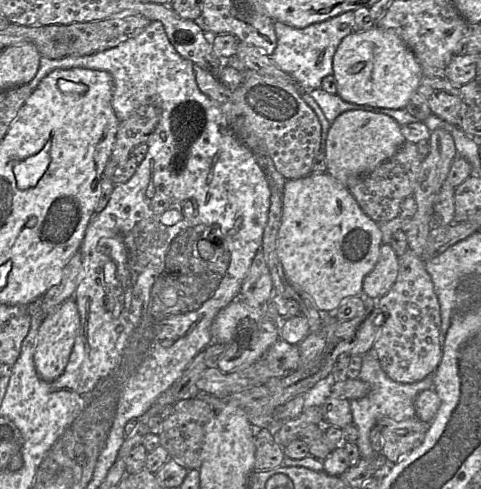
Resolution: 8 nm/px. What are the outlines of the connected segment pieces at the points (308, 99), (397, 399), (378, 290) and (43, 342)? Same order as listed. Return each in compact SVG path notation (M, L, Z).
M347 11L325 21L311 24L305 28L295 28L285 23L274 21L277 46L270 56L274 65L290 75L301 89L301 98L317 115L321 124L320 150L325 155L326 139L330 127L323 111L313 97L306 91L321 87L322 79L332 75L333 56L347 35L353 32L354 11Z
M373 349L362 355L362 367L358 379L369 383L371 391L364 398L350 401L353 425L359 433L355 444L361 459L370 459L377 454L382 455L373 450L370 442L370 432L376 427L378 421L387 417L400 422L415 417L414 402L417 395L424 390L433 389L434 380L432 375L412 384L402 384L391 380L382 369Z
M382 244L378 261L363 279L361 294L373 299L381 298L394 284L398 271L398 256L390 244Z
M75 299L45 315L36 338L34 364L38 376L52 382L62 375L80 331L81 318Z

